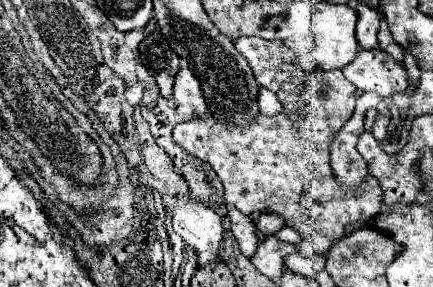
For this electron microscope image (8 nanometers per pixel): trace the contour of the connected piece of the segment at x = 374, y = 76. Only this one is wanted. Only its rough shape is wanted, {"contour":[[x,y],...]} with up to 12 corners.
{"contour":[[360,50],[342,68],[382,98],[406,90],[406,72],[382,50]]}

